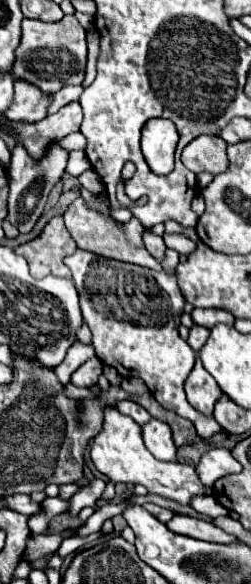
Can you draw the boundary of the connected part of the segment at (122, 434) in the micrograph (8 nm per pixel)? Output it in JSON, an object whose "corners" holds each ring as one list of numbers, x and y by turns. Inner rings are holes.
{"corners":[[108,407,104,411,104,427,94,437,92,449,90,449,92,461,100,473,104,473,112,483,140,483,148,489,148,493,156,493,160,497,172,499,180,505,190,505,192,497,204,495,204,483,198,479,195,467,186,463,164,463,158,461,144,445,142,441,142,427,118,413,114,407]]}

